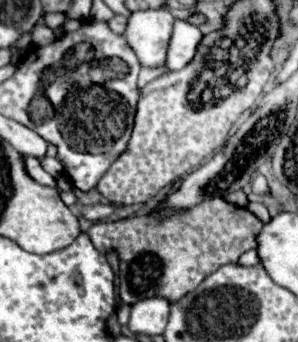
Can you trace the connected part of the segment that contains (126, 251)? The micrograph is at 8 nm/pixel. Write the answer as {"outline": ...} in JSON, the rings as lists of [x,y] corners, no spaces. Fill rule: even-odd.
{"outline":[[[212,198],[186,212],[168,210],[164,214],[98,222],[92,224],[86,234],[98,252],[108,254],[116,250],[120,260],[120,302],[132,306],[152,296],[166,298],[168,302],[180,300],[192,292],[204,276],[220,268],[220,264],[238,262],[244,252],[258,248],[256,238],[262,226],[250,210],[230,204],[224,198]]]}

